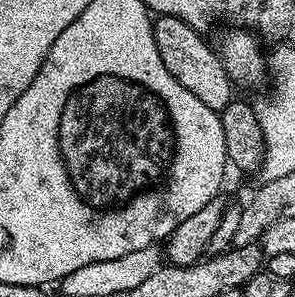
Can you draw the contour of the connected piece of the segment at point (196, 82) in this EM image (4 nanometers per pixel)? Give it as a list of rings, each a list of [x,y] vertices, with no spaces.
[[[158,16],[153,19],[153,23],[156,48],[160,52],[160,60],[164,60],[164,68],[168,68],[168,72],[172,72],[172,76],[176,76],[176,80],[180,80],[180,84],[184,84],[184,88],[196,96],[196,100],[221,112],[235,97],[236,87],[230,81],[217,49],[213,45],[210,47],[199,31],[184,24],[184,20],[176,16]]]

